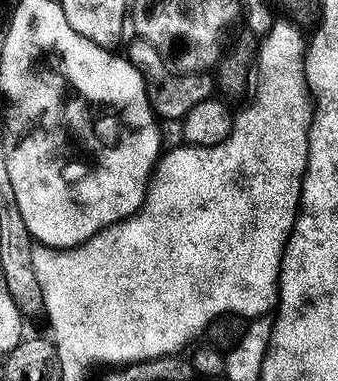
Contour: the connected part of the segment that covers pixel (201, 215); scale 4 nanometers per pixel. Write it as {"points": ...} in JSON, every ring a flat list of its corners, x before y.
{"points":[[282,17,274,18,266,28,259,49,253,55,253,91,260,103,251,103,240,111,234,112,231,120,231,132,221,145,212,147,192,147,178,145,172,151,164,150,155,164,147,184,147,195,138,213,114,223,112,227,99,231,91,239,87,239,80,247,55,249,50,253,34,256,34,267,37,279,43,283,51,283,51,287,59,287,59,283,67,283,67,287,91,287,91,327,75,327,75,351,87,351,95,365,105,365,109,359,123,359,128,363,142,363,144,359,161,359,164,355,175,355,194,335,199,335,210,328,211,323,219,315,241,315,254,317,268,314,276,306,279,297,279,266,285,245,291,236,295,218,299,212,299,198,303,188,303,174,307,168,307,130,311,127,313,104,307,94,307,88,300,70,283,63,286,59,302,60,306,51,306,38,302,36,292,20]]}

